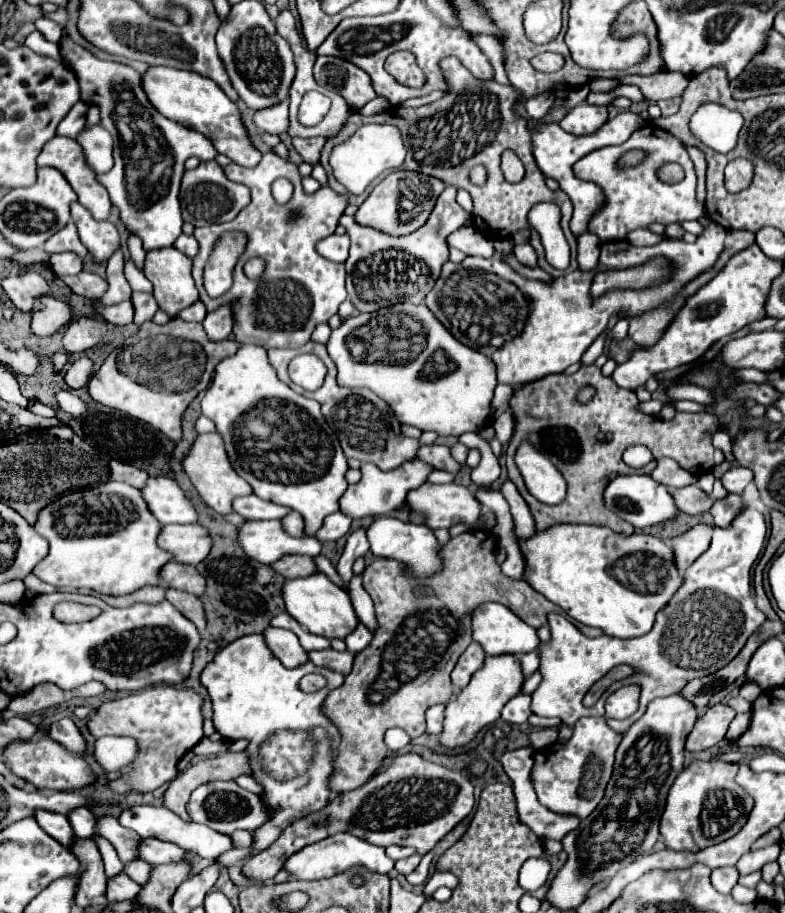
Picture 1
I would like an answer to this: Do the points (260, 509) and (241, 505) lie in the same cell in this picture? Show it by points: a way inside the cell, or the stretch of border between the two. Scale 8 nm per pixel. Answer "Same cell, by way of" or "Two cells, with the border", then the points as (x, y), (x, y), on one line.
Same cell, by way of (240, 509)

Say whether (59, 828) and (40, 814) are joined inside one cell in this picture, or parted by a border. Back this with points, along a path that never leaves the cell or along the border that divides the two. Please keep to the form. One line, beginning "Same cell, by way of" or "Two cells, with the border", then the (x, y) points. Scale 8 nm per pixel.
Same cell, by way of (51, 821)

